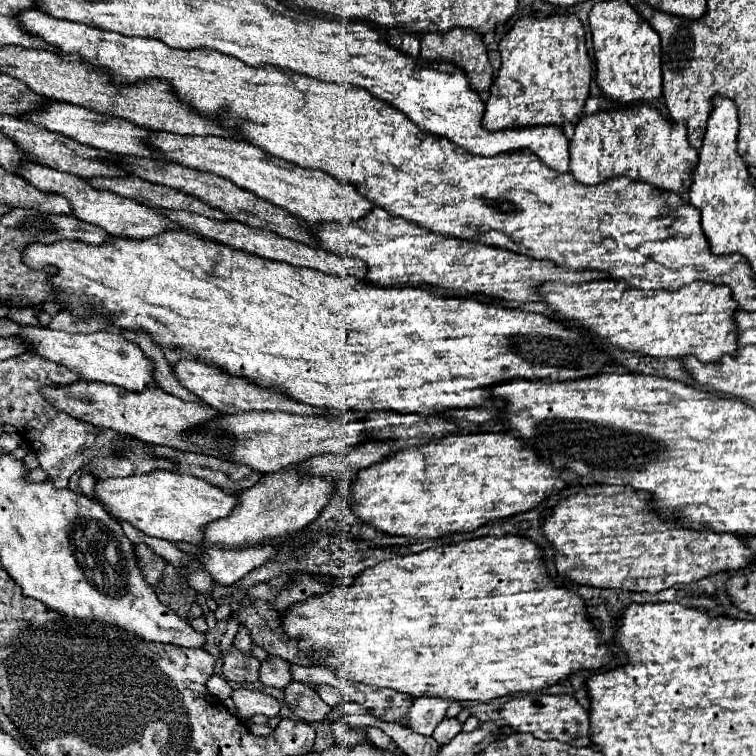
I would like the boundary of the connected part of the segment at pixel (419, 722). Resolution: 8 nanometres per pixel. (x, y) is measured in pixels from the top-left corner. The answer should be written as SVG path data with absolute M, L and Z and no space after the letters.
M414 698L410 710L408 710L408 726L422 734L422 736L432 736L434 728L444 720L448 710L448 700L440 698Z

